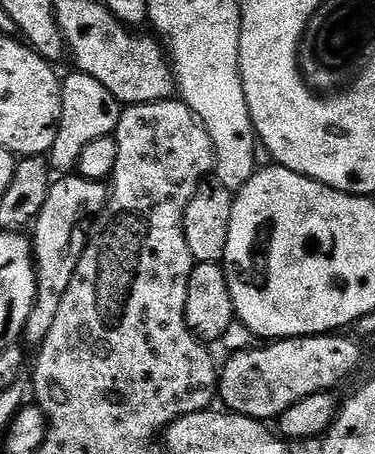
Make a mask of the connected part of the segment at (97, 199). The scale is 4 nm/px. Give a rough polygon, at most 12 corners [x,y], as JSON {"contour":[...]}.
{"contour":[[64,173],[30,227],[36,304],[22,339],[46,341],[109,184]]}

